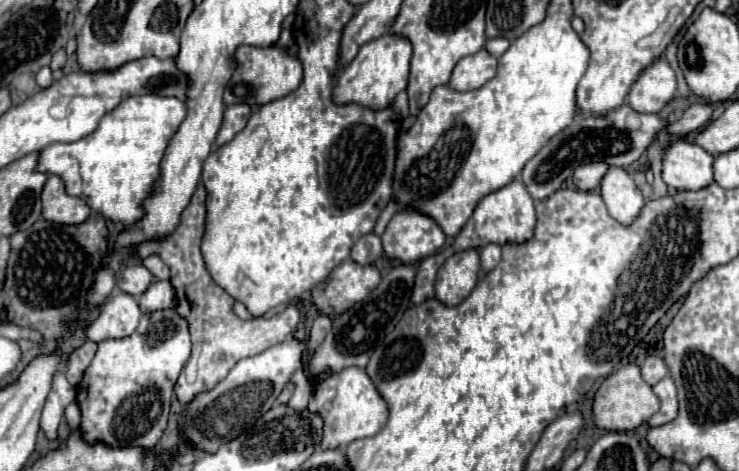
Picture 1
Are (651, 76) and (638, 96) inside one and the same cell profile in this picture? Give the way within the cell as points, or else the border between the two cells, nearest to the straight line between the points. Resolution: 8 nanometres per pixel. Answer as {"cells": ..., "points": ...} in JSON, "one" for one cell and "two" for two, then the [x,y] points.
{"cells":"one","points":[[638,86]]}

